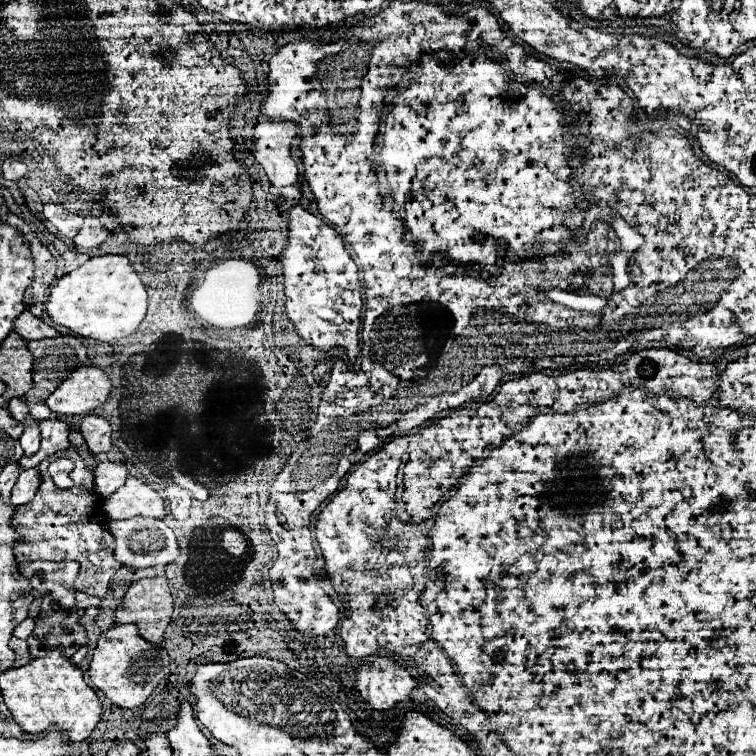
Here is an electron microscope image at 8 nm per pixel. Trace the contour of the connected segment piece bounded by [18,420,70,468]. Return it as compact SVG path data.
M42 420L40 422L40 432L42 432L40 450L34 456L22 456L18 460L20 468L34 468L44 458L70 448L70 442L68 442L68 424L66 422L62 422L62 420Z

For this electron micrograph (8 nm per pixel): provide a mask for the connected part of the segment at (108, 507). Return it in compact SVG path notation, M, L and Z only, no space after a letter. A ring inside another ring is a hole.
M128 476L126 484L118 488L108 500L104 500L102 510L112 520L134 518L134 516L150 516L164 518L164 500L138 478Z

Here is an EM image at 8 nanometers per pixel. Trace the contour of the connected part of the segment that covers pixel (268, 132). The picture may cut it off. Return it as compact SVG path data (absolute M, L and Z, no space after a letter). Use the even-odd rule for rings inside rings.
M264 120L254 126L252 154L264 168L272 186L288 186L298 180L298 168L290 154L296 136L298 126L290 120Z

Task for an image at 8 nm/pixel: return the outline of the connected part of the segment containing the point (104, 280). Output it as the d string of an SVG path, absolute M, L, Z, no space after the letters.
M94 256L84 266L64 274L52 288L46 312L54 324L78 336L112 342L130 336L146 314L146 288L126 256Z

